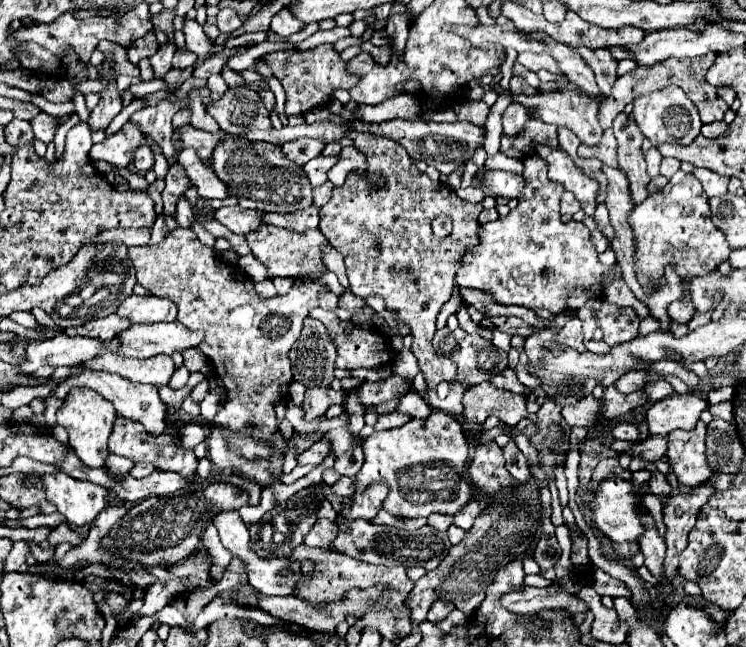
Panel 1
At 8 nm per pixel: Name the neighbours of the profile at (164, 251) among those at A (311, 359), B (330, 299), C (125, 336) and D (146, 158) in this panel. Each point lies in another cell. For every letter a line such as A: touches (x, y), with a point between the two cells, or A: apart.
A: touches (292, 347)
B: touches (318, 297)
C: touches (201, 338)
D: apart

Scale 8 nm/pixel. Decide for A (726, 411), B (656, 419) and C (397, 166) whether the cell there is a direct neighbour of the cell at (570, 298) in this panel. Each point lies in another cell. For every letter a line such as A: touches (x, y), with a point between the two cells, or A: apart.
A: apart
B: apart
C: touches (465, 252)

